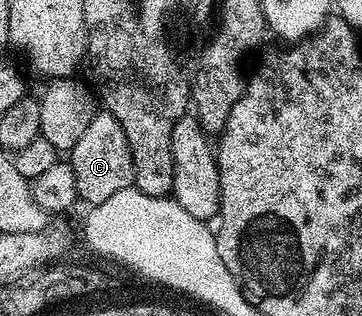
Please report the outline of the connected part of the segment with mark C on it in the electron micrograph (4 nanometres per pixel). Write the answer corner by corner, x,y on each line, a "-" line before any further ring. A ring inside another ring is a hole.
104,111
95,113
87,126
87,131
83,132
71,150
71,164
75,171
77,196
82,202
86,201
86,206
92,207
103,203
103,199
111,199
115,191
123,191
133,185
131,147
115,115

